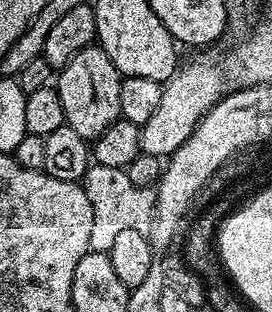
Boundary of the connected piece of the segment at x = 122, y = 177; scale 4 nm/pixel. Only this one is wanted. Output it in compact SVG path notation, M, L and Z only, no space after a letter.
M100 163L88 166L81 180L89 205L93 205L93 233L91 250L110 252L113 240L125 229L137 229L147 233L151 230L155 212L155 187L138 187L129 181L126 170L106 167Z

